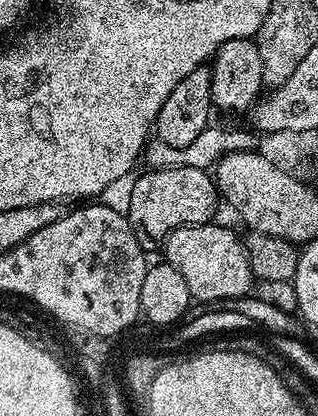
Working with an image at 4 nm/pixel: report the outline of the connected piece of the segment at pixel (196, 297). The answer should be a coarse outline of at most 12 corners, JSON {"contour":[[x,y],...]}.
{"contour":[[185,225],[165,264],[195,302],[229,303],[256,284],[234,229]]}

